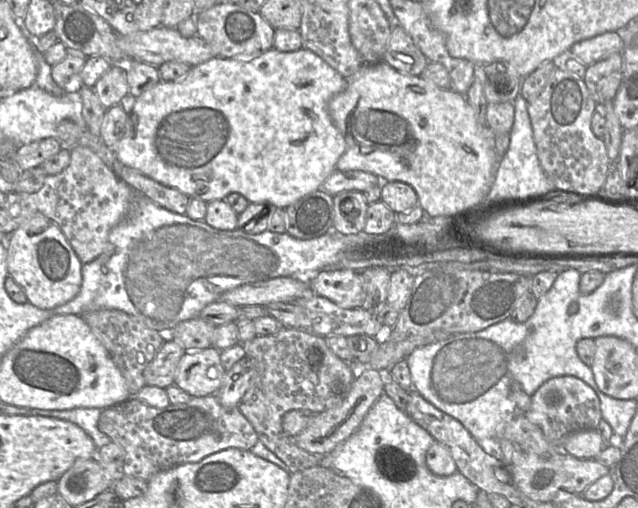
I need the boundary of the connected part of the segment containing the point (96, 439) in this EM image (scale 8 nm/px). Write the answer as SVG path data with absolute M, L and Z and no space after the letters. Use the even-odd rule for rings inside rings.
M74 408L68 410L31 409L26 415L39 415L72 422L83 429L92 439L97 449L112 440L98 429L98 420L102 410L99 408Z

